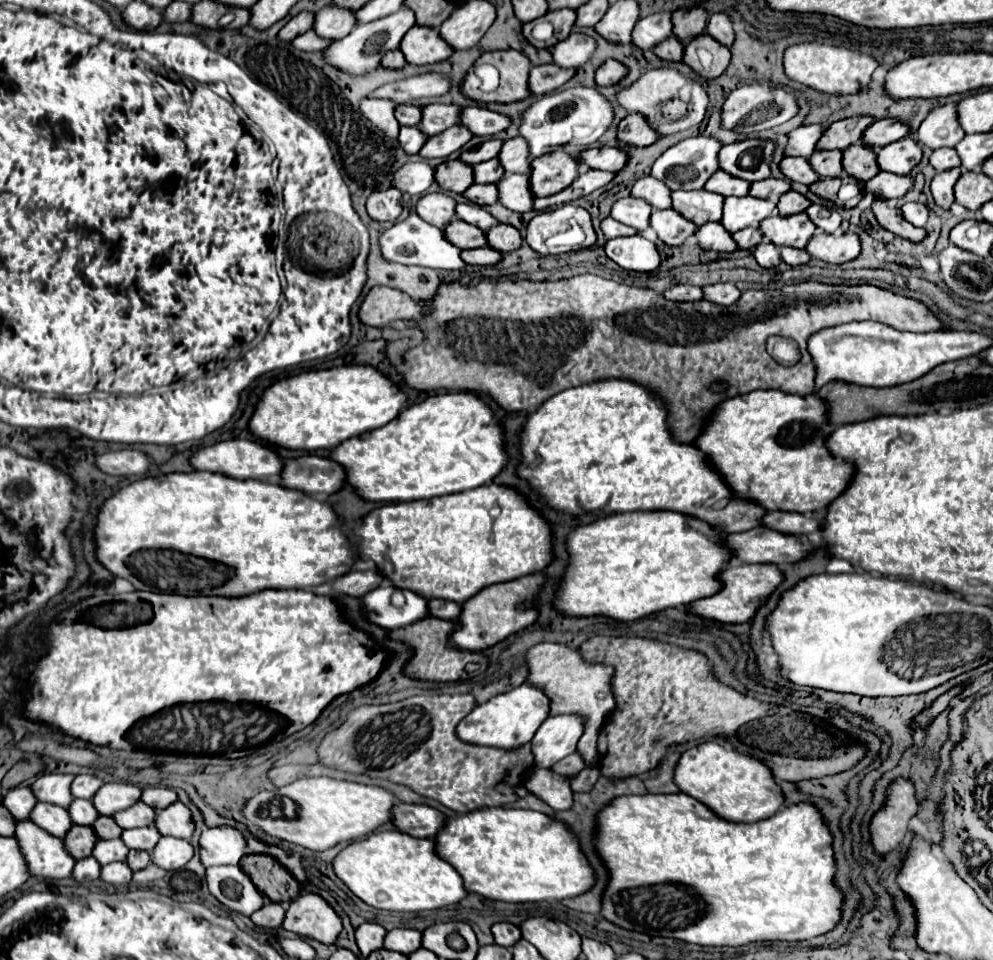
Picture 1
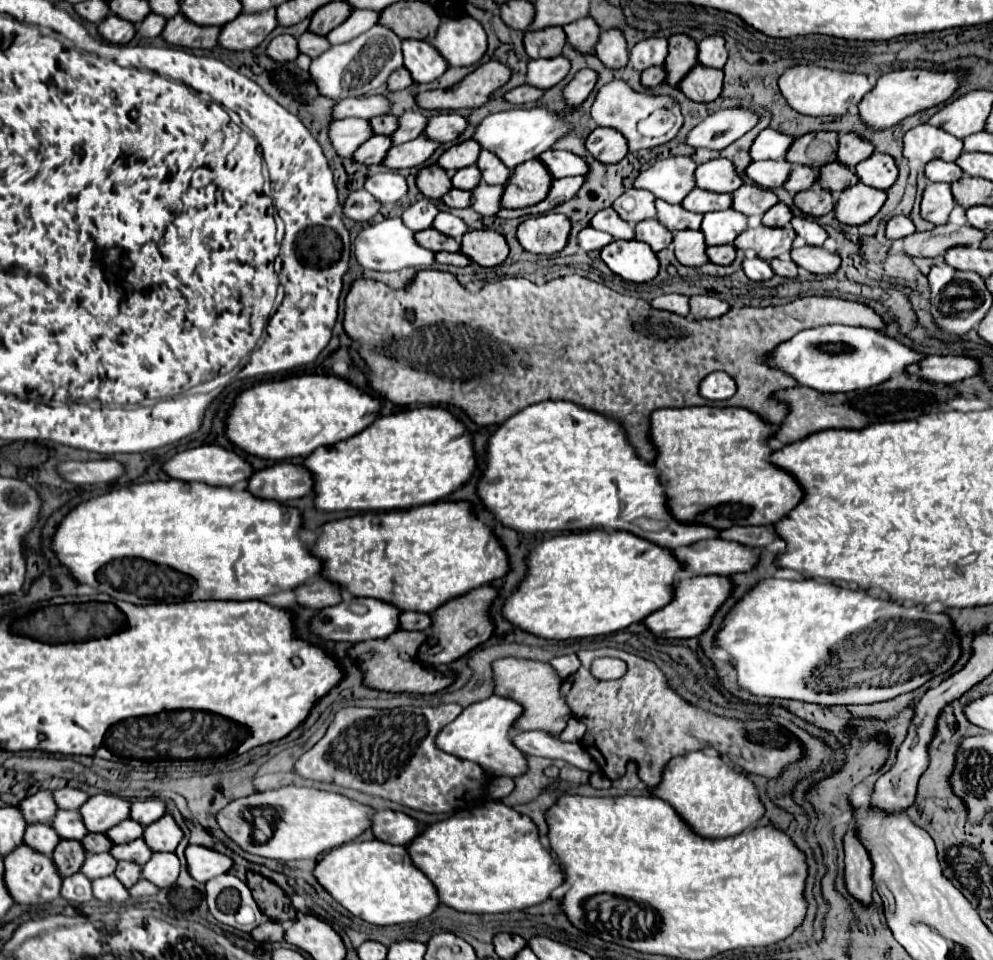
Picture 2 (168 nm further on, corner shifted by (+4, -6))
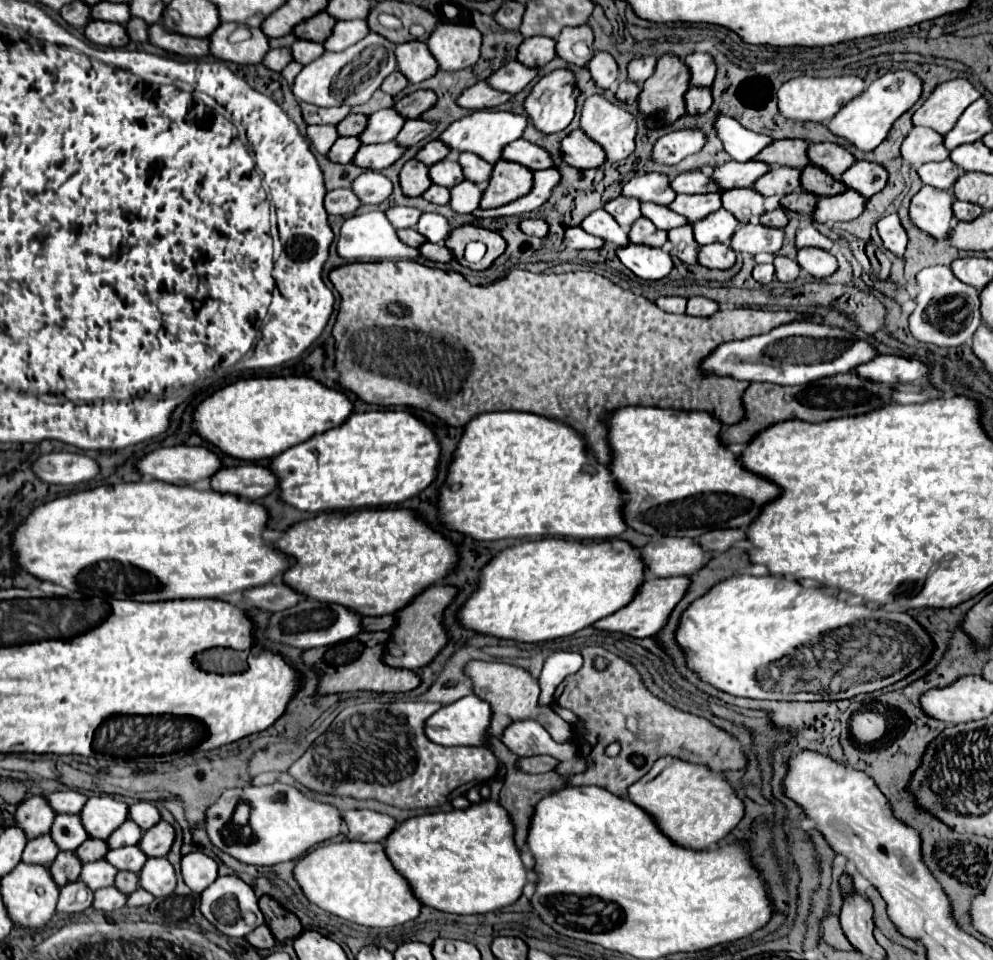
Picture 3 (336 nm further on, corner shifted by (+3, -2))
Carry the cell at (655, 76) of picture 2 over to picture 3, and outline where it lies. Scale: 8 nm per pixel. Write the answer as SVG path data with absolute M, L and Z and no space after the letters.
M626 80L626 82L620 84L620 88L618 88L618 92L616 92L616 98L622 100L622 102L626 102L626 104L634 104L634 102L638 100L640 92L642 92L642 88L640 88L636 82Z

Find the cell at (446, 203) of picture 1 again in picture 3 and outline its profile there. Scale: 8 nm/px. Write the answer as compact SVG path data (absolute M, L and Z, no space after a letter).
M394 206L394 208L386 210L386 216L390 218L390 222L396 230L414 228L418 224L418 218L422 216L422 210L410 208L410 206Z

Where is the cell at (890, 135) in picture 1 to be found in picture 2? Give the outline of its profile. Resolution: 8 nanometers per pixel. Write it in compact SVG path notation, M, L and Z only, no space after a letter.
M843 134L839 136L839 148L837 148L837 160L853 170L859 162L867 160L873 154L873 146L869 142L859 140L855 134Z

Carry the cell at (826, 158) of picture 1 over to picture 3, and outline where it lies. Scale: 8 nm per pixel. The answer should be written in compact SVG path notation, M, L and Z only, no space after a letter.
M778 166L778 168L770 170L770 174L762 176L754 184L754 188L762 196L786 196L786 194L792 194L792 192L800 192L800 188L802 188L800 176L802 176L800 168Z

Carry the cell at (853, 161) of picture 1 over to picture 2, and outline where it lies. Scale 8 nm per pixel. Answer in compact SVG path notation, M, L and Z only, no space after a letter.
M831 162L827 166L823 166L819 170L819 176L817 176L817 184L823 188L823 190L831 190L833 194L839 194L843 190L847 190L849 186L855 186L859 182L859 178L849 172L843 164L839 162Z

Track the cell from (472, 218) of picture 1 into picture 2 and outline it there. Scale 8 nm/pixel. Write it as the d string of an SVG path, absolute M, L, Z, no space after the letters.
M439 212L437 218L433 220L433 228L445 236L451 236L455 240L461 240L461 236L469 230L465 226L465 222L453 214L447 214L447 212Z

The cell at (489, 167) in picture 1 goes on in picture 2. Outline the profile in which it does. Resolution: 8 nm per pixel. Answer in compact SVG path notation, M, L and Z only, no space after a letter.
M477 166L461 168L451 176L453 188L457 188L457 190L473 190L479 184L479 180L481 180L481 172L477 170Z

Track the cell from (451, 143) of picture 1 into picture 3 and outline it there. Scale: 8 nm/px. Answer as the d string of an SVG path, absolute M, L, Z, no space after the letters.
M396 142L370 144L370 146L362 146L362 150L358 150L354 164L362 166L362 168L372 168L372 170L384 170L384 168L392 166L394 162L398 162L404 152L406 152L406 146L400 146Z

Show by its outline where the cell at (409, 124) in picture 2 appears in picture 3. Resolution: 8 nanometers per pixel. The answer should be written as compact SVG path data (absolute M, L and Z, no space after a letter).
M390 108L390 110L378 110L370 116L370 126L366 126L366 130L362 132L362 142L364 144L378 144L378 142L392 142L398 132L402 130L404 122L408 118L404 118L398 110Z

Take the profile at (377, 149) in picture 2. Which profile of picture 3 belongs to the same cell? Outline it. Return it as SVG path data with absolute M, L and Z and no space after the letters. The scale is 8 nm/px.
M354 136L354 138L338 138L338 142L330 148L328 158L330 158L332 162L350 164L350 162L354 160L356 152L360 150L360 146L362 146L362 142L360 142L358 136Z

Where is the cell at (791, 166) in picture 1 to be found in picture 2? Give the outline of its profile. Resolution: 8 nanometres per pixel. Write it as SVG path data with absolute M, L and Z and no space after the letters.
M763 160L751 162L745 168L745 176L761 188L779 188L783 186L785 178L791 174L791 164L785 160Z

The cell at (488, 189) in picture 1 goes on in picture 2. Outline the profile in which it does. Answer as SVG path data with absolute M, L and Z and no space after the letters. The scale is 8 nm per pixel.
M451 188L447 194L441 196L441 202L447 204L449 208L467 208L469 200L471 200L471 192L455 190L455 188Z

